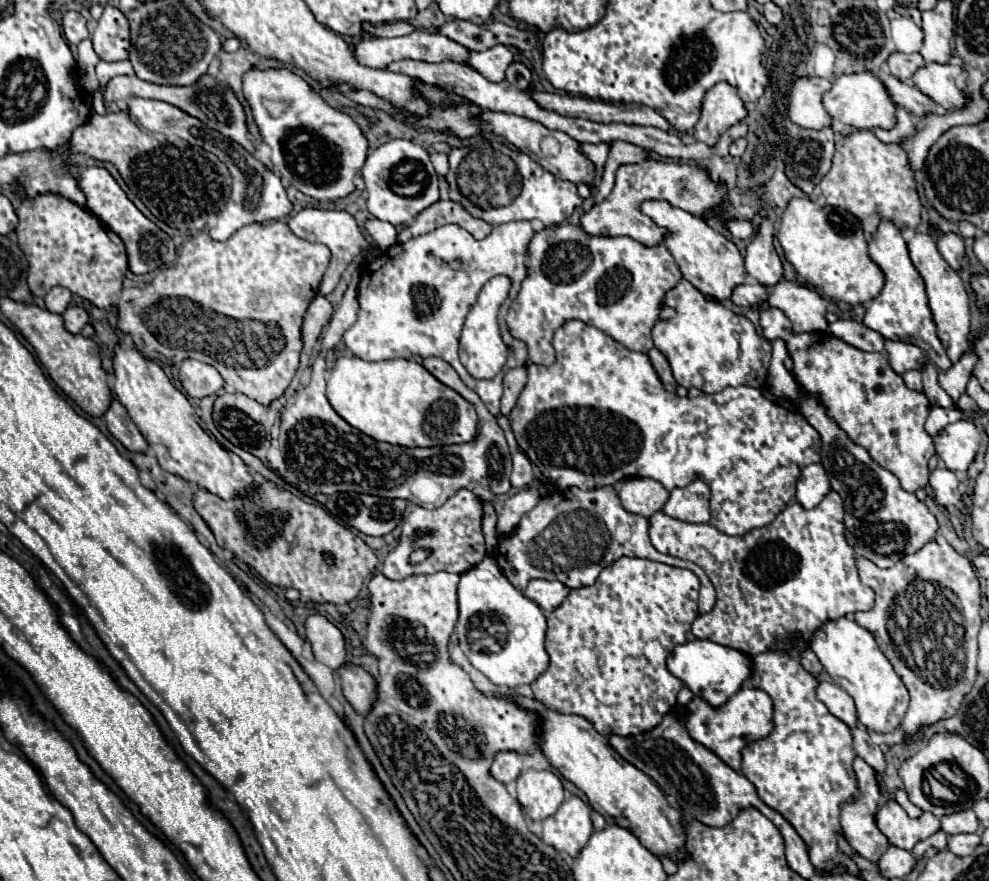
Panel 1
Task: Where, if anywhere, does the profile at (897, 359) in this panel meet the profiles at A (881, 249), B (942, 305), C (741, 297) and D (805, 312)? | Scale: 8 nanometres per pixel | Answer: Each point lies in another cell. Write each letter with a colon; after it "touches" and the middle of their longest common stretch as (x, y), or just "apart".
A: touches (907, 342)
B: apart
C: apart
D: apart

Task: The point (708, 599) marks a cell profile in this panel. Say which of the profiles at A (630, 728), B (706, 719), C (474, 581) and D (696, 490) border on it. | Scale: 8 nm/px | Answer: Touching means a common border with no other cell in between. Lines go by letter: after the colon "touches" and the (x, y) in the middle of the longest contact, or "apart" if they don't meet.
A: touches (677, 567)
B: apart
C: touches (505, 576)
D: apart

